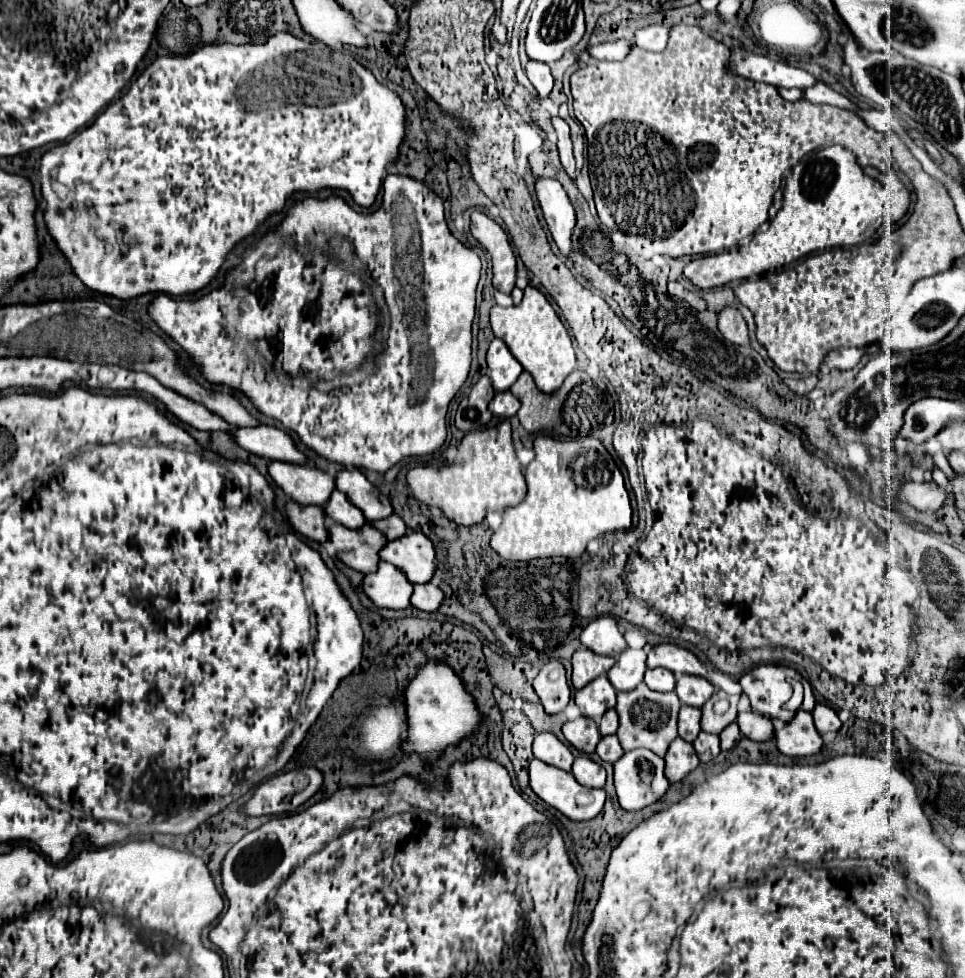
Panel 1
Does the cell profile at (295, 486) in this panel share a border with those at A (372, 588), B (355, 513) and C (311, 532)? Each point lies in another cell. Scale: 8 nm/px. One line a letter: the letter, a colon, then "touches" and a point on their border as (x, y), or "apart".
A: apart
B: touches (329, 497)
C: touches (306, 505)

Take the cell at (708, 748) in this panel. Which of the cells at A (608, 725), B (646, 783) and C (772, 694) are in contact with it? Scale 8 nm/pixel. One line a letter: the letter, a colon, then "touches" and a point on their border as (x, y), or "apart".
A: apart
B: apart
C: apart

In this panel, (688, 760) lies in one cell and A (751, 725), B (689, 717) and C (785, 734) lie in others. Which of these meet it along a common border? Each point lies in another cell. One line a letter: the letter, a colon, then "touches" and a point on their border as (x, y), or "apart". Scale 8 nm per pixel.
A: apart
B: touches (684, 740)
C: apart

